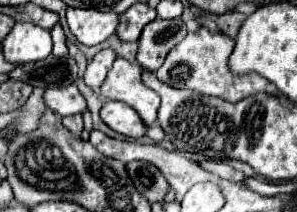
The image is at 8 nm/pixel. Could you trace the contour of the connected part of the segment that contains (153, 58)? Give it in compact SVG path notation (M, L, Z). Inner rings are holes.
M180 17L170 21L156 19L154 23L148 23L138 39L138 63L148 71L156 71L164 63L168 51L178 45L186 33L186 25Z

